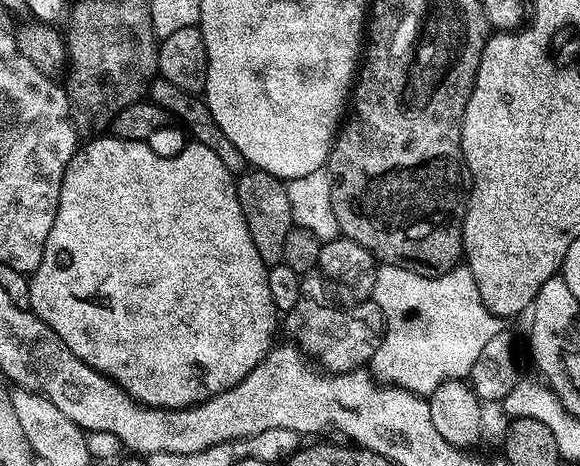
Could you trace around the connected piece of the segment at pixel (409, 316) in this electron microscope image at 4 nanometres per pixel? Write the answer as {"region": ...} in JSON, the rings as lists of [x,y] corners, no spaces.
{"region":[[[381,264],[376,271],[371,300],[376,302],[384,316],[384,337],[380,340],[378,351],[372,356],[371,372],[381,382],[408,389],[411,393],[431,395],[445,381],[467,378],[488,340],[502,332],[501,318],[491,313],[486,303],[482,303],[478,283],[474,283],[474,275],[467,267],[454,268],[441,277],[423,277],[402,267]]]}

